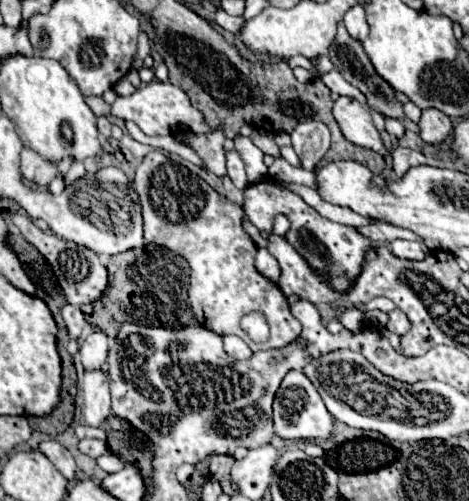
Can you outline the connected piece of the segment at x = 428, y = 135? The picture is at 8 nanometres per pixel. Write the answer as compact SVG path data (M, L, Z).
M423 110L419 128L421 128L421 138L427 144L441 144L451 136L453 122L439 110Z

